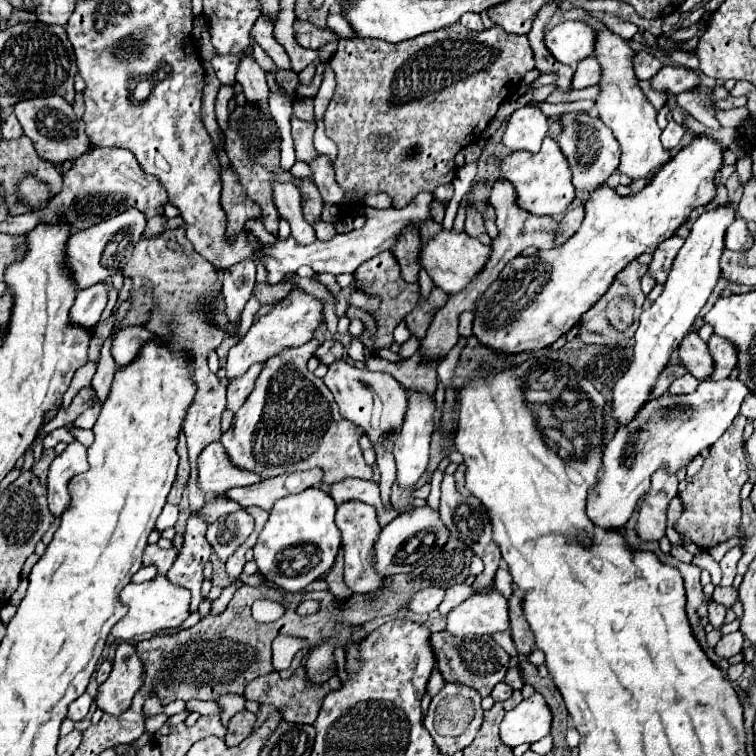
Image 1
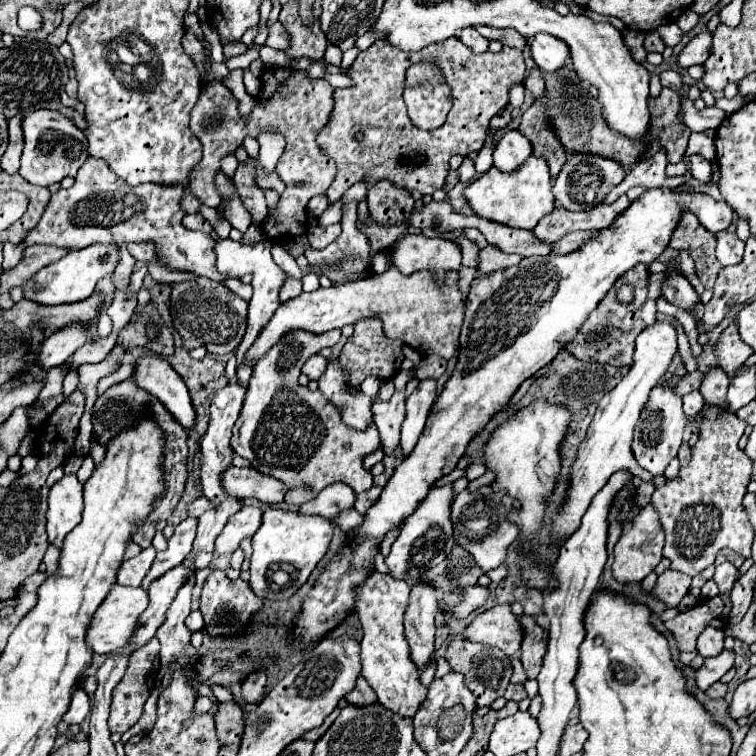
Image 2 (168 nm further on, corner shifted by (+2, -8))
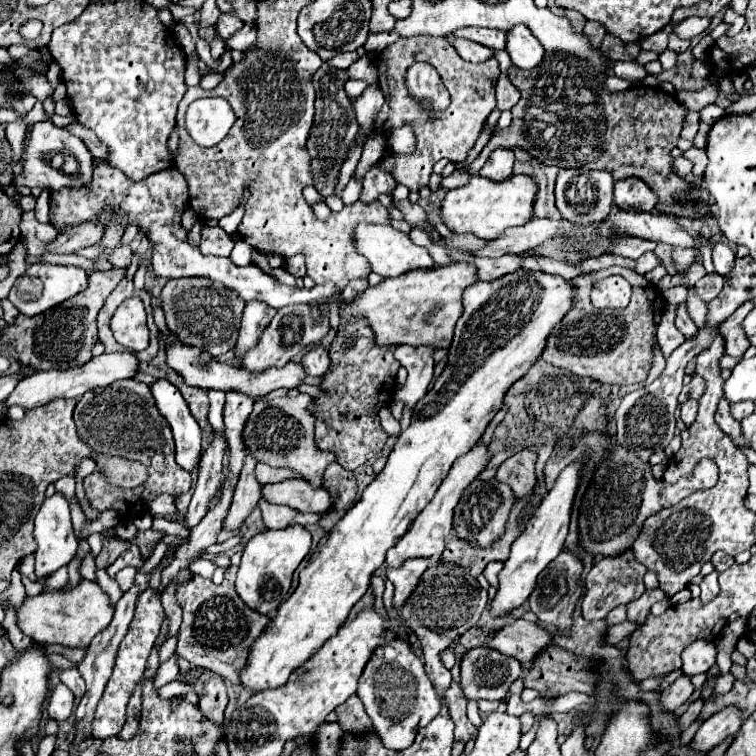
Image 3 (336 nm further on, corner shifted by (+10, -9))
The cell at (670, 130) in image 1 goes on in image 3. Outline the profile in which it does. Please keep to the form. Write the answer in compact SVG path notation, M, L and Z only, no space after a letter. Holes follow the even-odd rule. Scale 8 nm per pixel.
M636 177L626 181L616 181L614 185L614 203L620 209L634 209L650 213L656 207L656 193L650 193L650 187Z

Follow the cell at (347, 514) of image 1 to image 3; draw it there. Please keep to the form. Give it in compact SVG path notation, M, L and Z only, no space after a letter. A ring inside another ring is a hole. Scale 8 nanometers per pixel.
M392 641L390 645L382 645L374 651L374 657L370 657L358 681L356 695L364 703L364 709L372 719L372 727L384 747L394 751L410 747L418 729L428 725L442 707L442 701L424 671L424 663L412 653L406 641Z

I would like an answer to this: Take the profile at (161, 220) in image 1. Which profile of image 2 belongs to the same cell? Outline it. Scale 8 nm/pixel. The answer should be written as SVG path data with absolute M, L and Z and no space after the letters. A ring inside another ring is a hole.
M132 242L128 246L128 252L142 262L152 262L156 258L156 244L154 242Z

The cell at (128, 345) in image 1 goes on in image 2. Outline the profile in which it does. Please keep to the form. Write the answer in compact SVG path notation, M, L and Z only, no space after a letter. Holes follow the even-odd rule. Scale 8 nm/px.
M154 354L140 356L132 380L138 388L156 396L186 430L194 426L194 408L188 388L166 358Z

